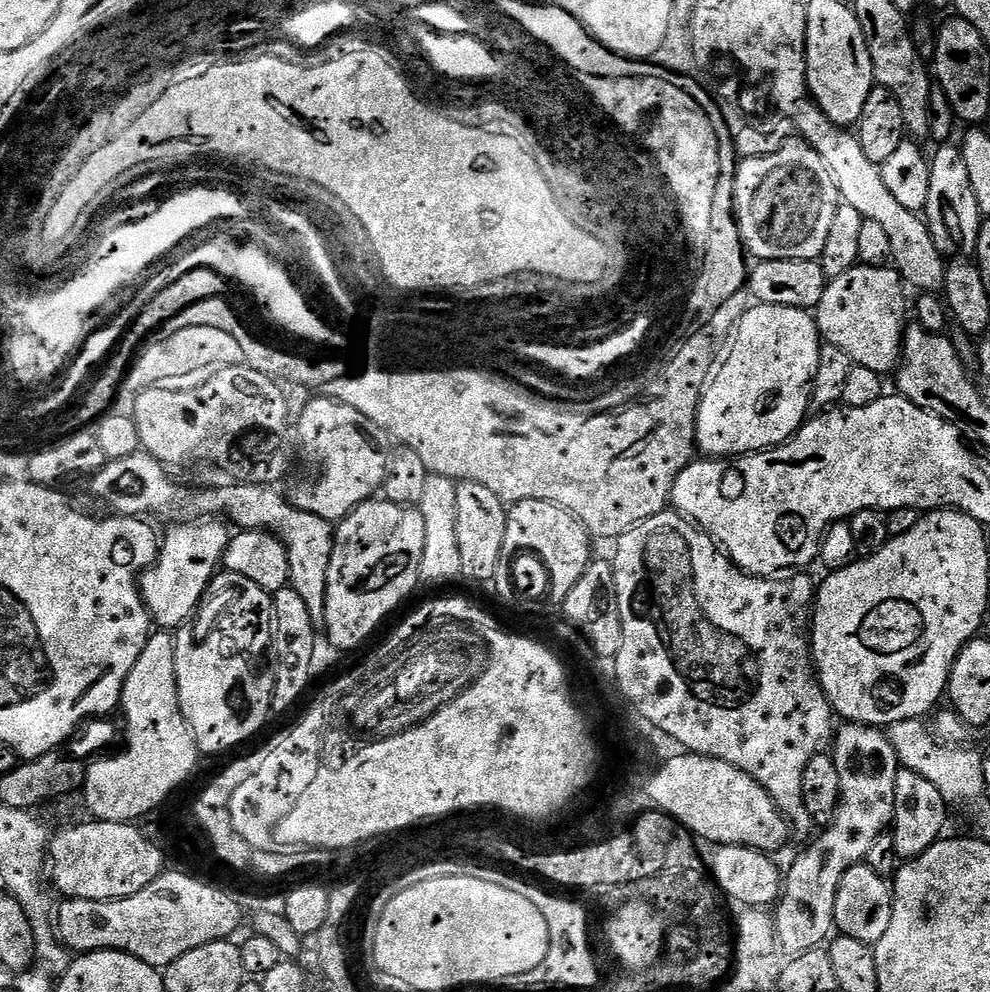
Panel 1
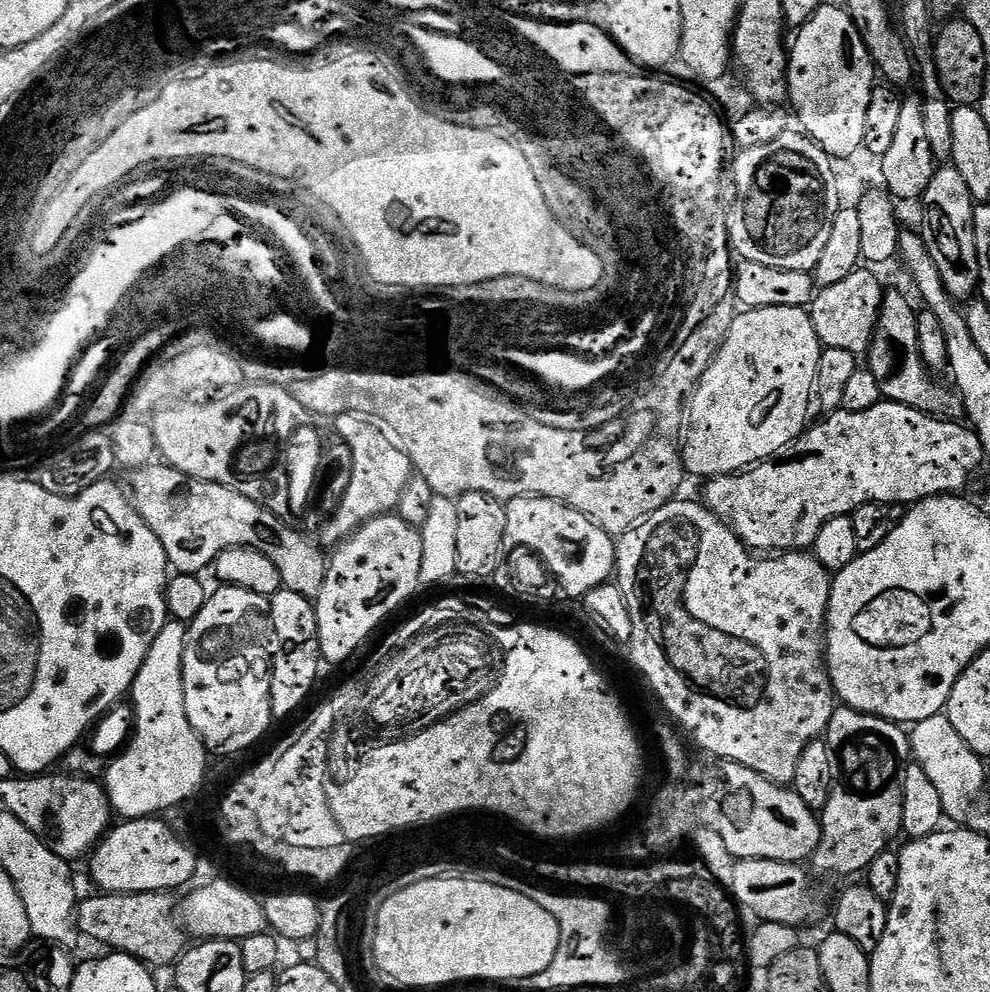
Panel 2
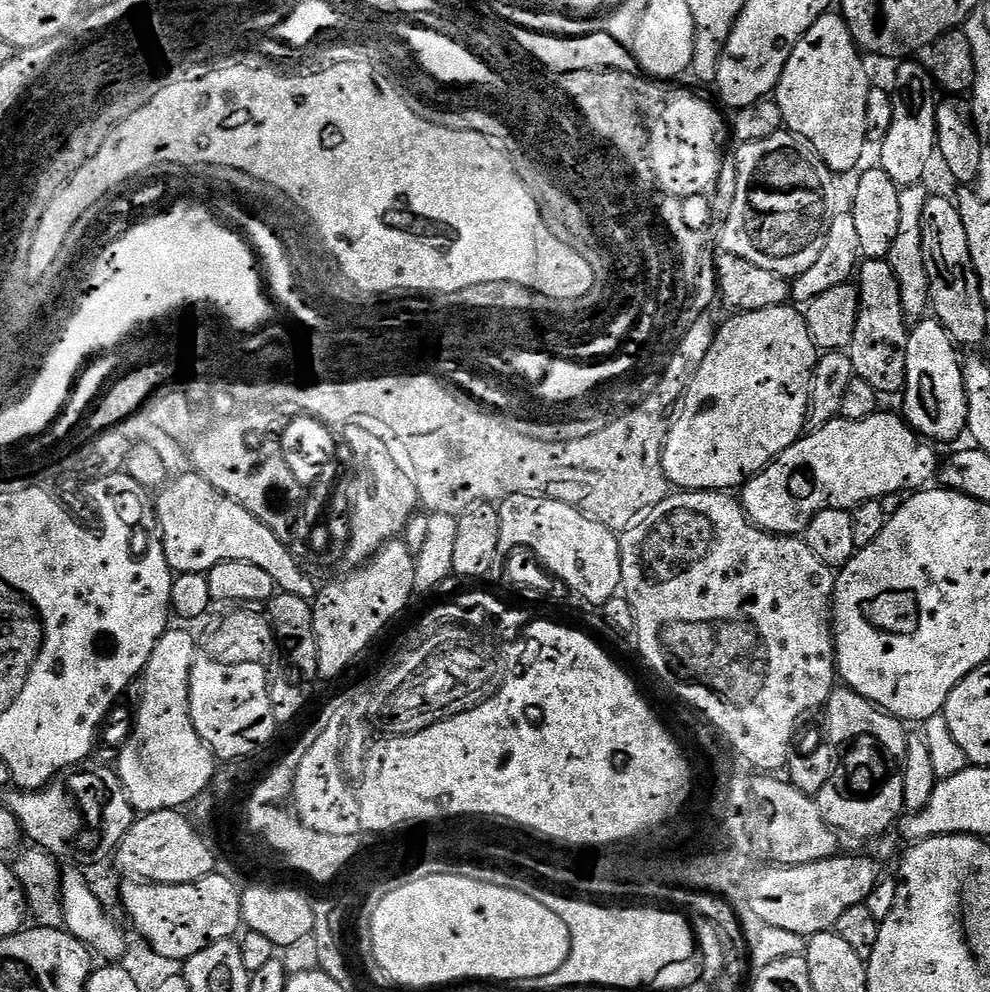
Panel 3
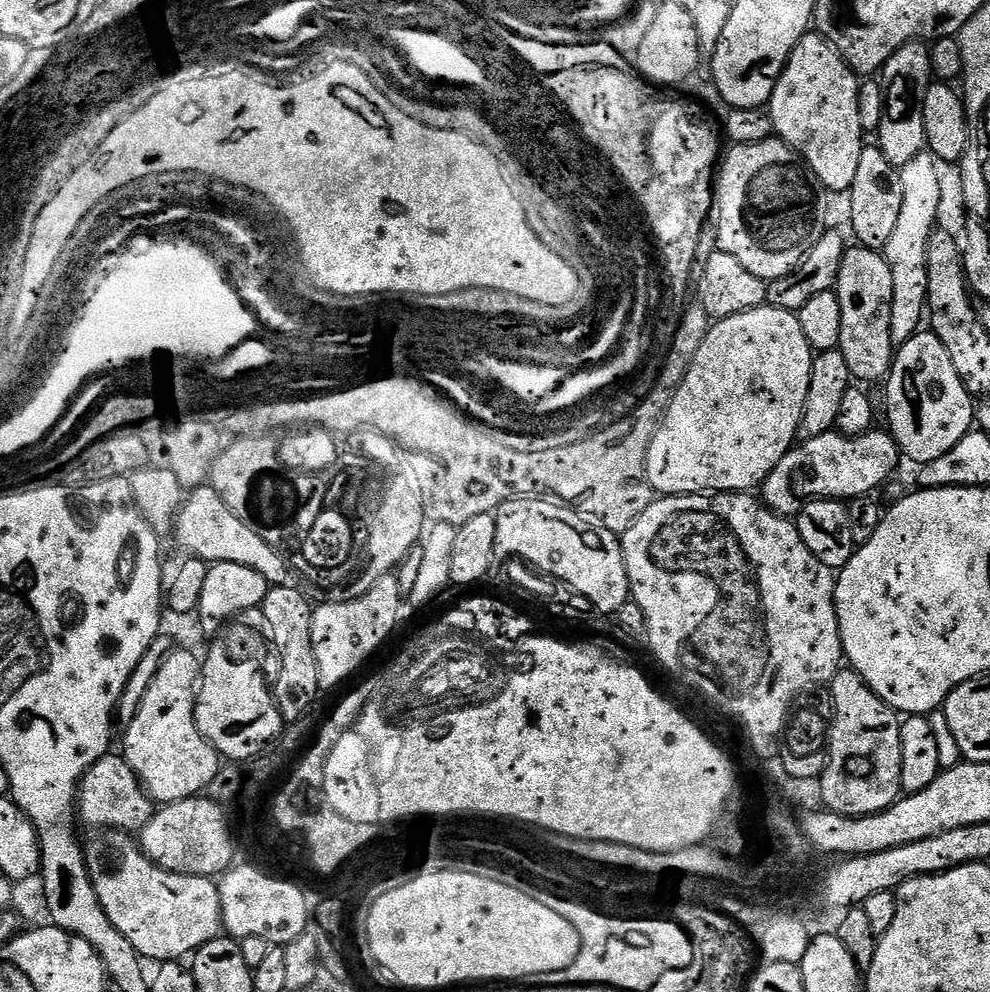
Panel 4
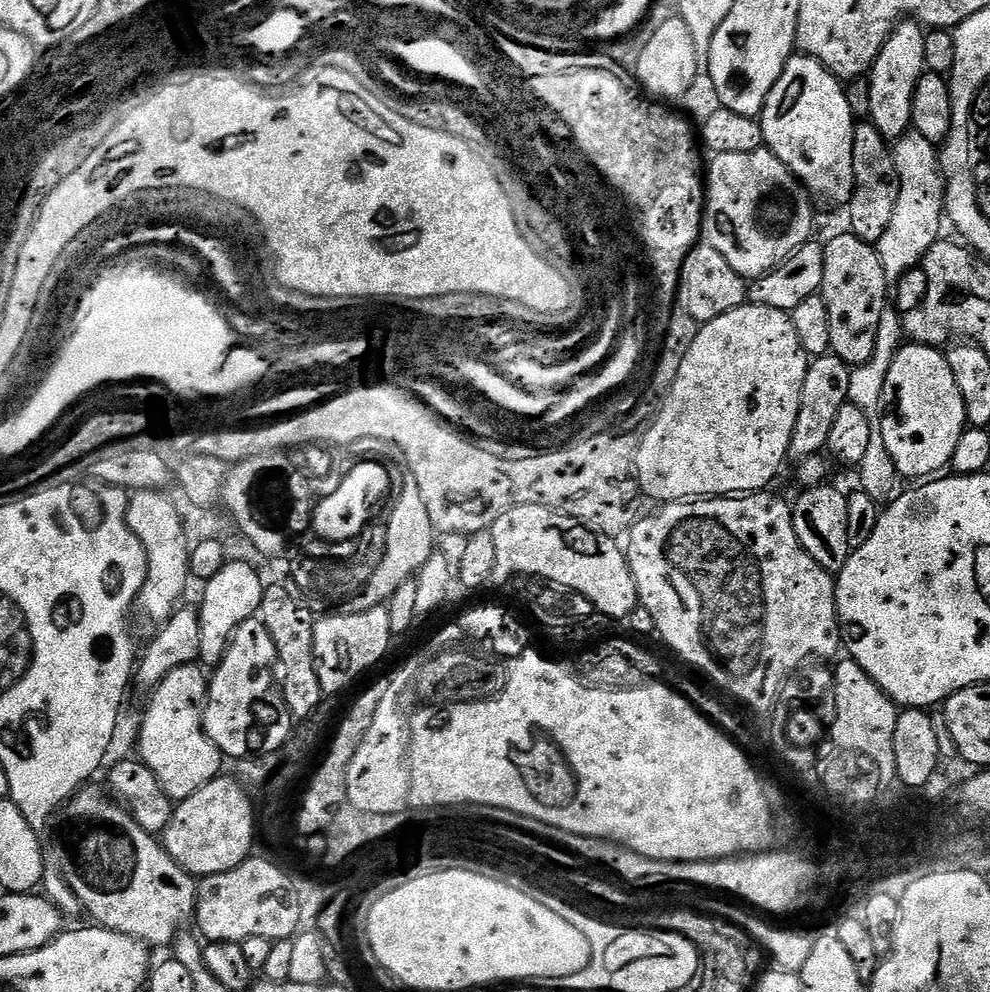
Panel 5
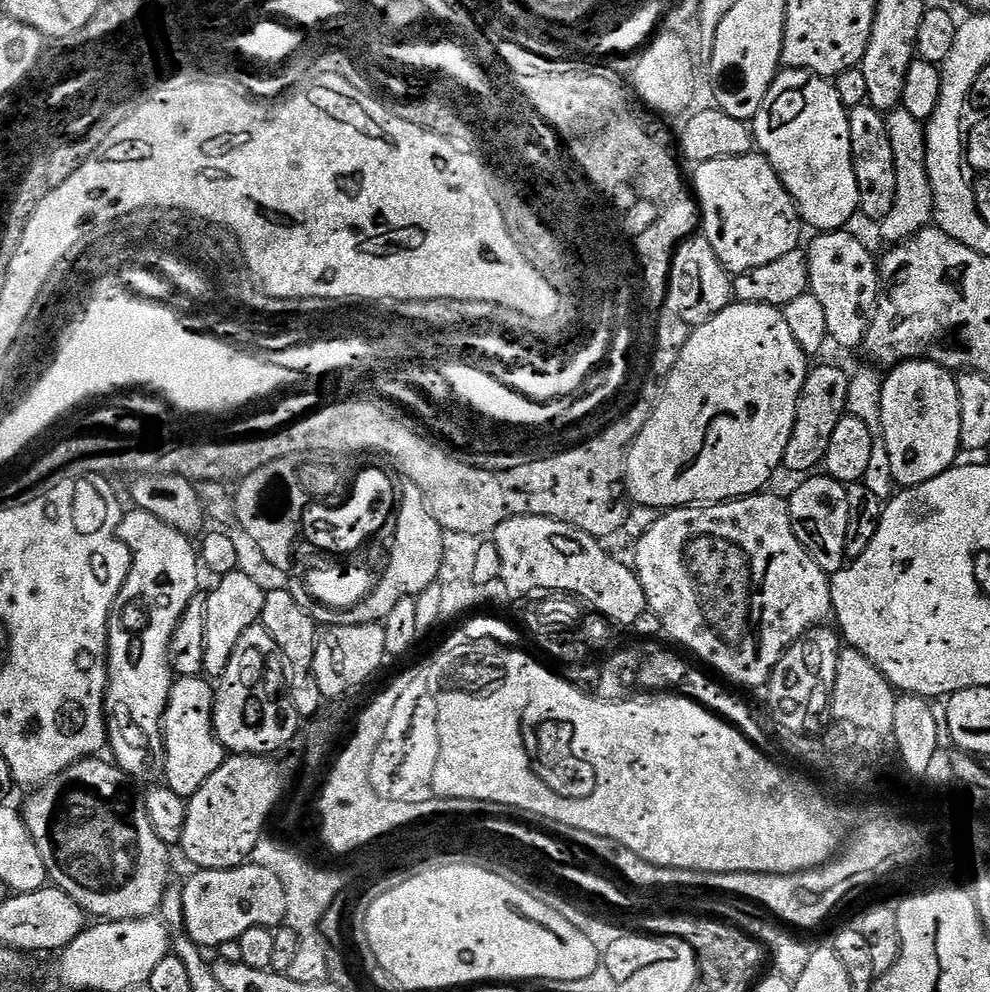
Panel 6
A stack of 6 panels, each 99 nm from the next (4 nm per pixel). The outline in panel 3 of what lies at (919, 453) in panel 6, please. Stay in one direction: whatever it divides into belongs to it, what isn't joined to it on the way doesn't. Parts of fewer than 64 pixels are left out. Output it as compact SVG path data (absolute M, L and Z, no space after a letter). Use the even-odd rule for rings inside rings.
M921 318L911 325L906 348L906 374L904 375L904 409L902 415L908 425L921 437L929 441L956 440L965 435L968 426L968 399L964 389L964 370L962 356L959 356L958 345L952 335L940 325L935 318Z

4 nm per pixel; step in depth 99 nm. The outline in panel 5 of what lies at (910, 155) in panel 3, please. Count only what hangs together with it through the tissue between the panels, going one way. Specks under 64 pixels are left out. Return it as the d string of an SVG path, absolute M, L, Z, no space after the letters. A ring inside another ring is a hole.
M909 18L896 25L890 38L882 46L878 58L872 63L868 85L870 86L870 122L882 133L884 139L895 142L912 128L914 90L924 77L926 54L925 29Z

